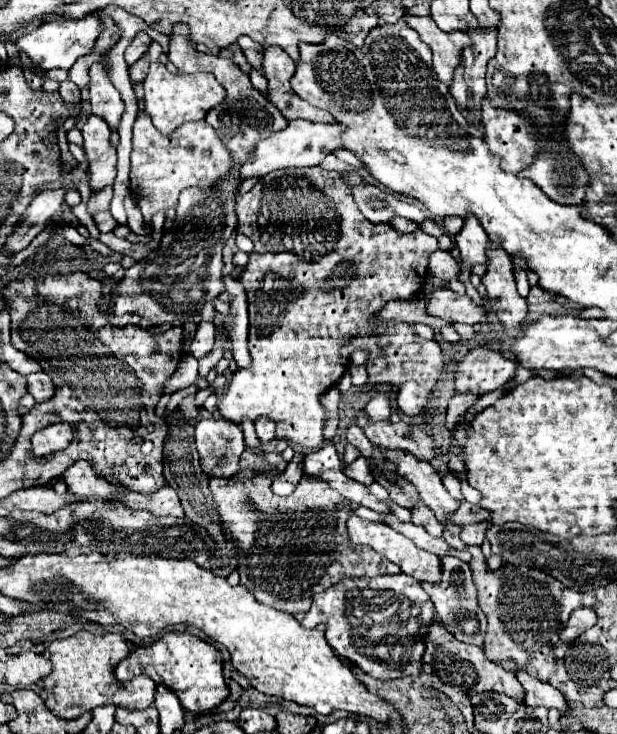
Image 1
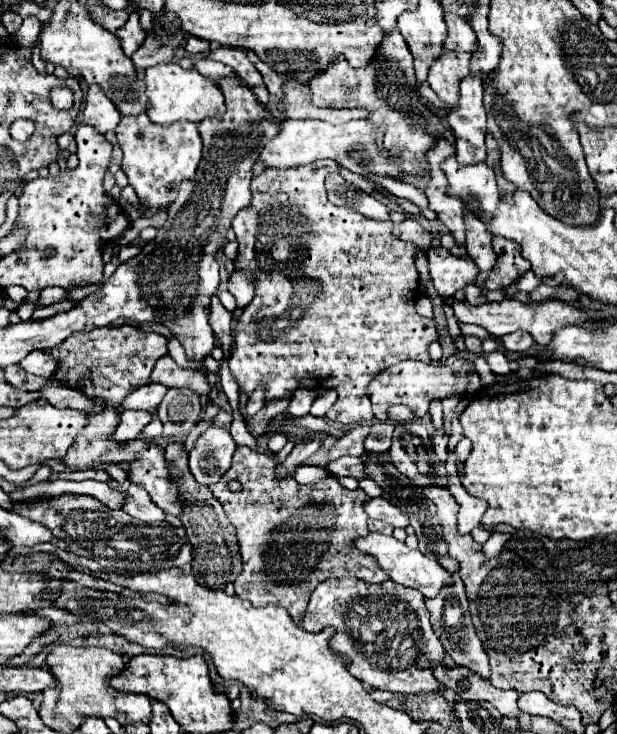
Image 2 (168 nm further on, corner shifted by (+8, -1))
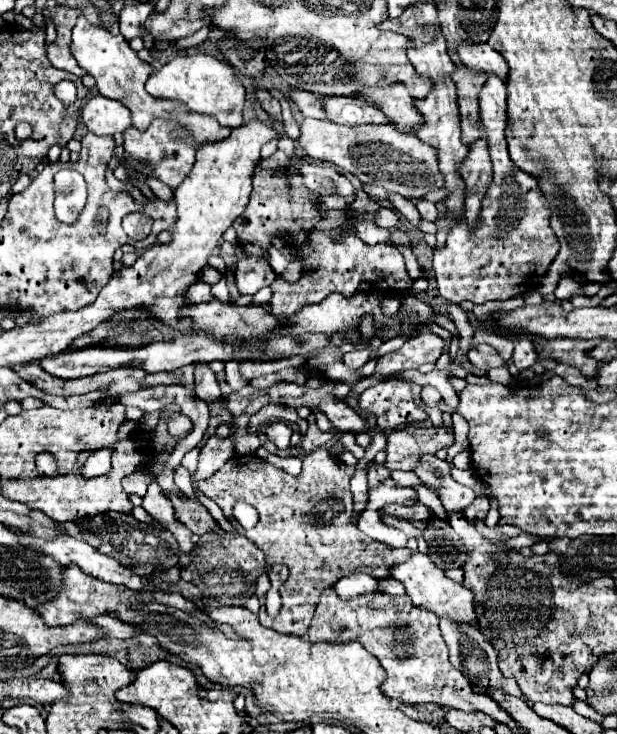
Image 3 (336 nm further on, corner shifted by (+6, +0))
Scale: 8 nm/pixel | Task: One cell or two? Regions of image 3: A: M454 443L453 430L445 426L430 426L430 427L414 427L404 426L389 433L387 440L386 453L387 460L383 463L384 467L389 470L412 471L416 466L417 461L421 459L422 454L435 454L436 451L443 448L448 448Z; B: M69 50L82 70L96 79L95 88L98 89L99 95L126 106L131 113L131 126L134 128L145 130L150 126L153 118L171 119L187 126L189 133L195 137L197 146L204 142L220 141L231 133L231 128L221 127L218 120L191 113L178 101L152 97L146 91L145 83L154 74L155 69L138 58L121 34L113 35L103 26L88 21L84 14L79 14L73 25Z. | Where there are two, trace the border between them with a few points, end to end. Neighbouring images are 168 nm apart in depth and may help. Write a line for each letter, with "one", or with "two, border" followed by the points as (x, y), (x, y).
A: one
B: one

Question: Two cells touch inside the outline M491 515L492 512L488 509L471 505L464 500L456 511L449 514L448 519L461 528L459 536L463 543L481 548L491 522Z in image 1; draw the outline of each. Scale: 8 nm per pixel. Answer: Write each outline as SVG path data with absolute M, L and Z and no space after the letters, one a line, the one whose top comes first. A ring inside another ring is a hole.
M465 500L461 502L458 509L448 516L449 521L454 522L457 527L466 527L466 525L472 525L481 523L484 521L491 522L492 512L488 509L483 509L479 505L471 505Z
M484 521L477 524L466 525L461 527L460 540L467 546L476 546L481 548L486 537L486 530L488 530L489 522Z

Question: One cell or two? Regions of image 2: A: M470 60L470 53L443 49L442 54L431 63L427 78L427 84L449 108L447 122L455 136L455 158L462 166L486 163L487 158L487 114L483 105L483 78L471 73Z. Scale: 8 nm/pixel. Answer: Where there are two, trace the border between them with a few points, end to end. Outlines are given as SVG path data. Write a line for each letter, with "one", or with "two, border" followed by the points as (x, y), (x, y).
A: two, border (470, 73), (458, 83), (458, 102), (456, 106), (449, 110)

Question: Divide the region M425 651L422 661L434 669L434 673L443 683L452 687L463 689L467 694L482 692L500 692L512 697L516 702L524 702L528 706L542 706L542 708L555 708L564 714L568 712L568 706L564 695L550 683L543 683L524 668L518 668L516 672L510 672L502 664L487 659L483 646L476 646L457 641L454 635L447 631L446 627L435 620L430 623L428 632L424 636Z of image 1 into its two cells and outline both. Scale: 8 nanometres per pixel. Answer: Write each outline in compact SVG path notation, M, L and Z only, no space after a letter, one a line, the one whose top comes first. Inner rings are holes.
M435 620L430 623L428 632L424 636L425 651L422 661L434 669L434 673L443 683L463 689L467 694L482 692L500 692L512 697L516 702L523 702L522 684L515 672L510 672L502 664L487 659L483 646L476 646L457 641L446 627Z
M518 668L515 673L525 692L523 695L525 705L542 706L547 710L553 707L562 714L568 712L565 697L559 689L550 683L543 683L543 681L526 672L524 668Z

